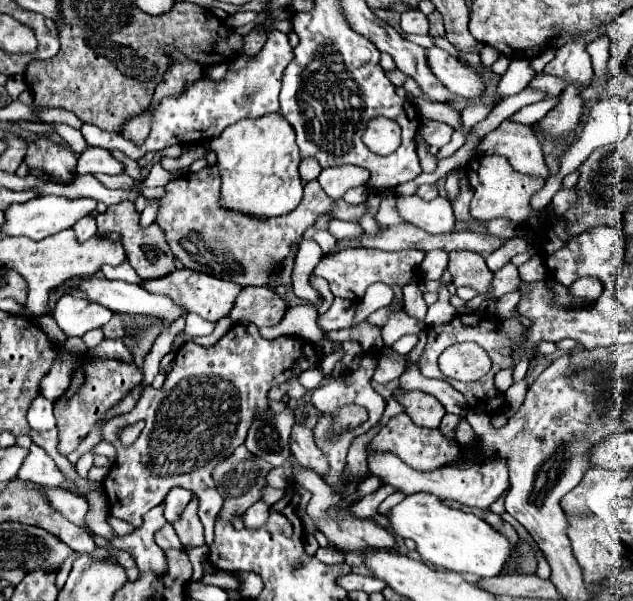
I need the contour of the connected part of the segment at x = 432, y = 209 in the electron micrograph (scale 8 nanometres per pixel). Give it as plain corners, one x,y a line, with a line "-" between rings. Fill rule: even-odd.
418,195
396,197
396,211
402,221
422,227
428,233
450,233
454,231
454,213
450,201
444,197
436,197
432,201
424,201

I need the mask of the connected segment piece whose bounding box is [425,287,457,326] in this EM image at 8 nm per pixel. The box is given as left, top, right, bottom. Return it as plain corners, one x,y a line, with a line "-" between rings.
447,287
439,290
439,298
436,303
428,307
425,323
428,326
443,325
451,321
456,315
456,309
451,306
450,293

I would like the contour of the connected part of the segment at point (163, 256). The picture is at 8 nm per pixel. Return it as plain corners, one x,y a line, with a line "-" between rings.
122,201
118,205
110,205
106,213
96,217
96,221
98,221
98,233
118,233
122,237
126,257
142,279
160,279
174,271
174,255
166,243
164,231
160,227
156,227
156,223
152,223
148,229
142,229
140,215
136,213
132,201

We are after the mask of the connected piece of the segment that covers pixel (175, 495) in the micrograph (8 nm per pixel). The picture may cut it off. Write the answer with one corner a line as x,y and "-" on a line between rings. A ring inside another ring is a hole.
180,487
172,489
172,491
168,493
166,501
164,501
164,505
166,505
164,515
166,515
166,519
168,519
170,523
174,523
176,519
180,519
184,507
186,507
190,501
192,501
192,493
190,493
190,491
180,489

